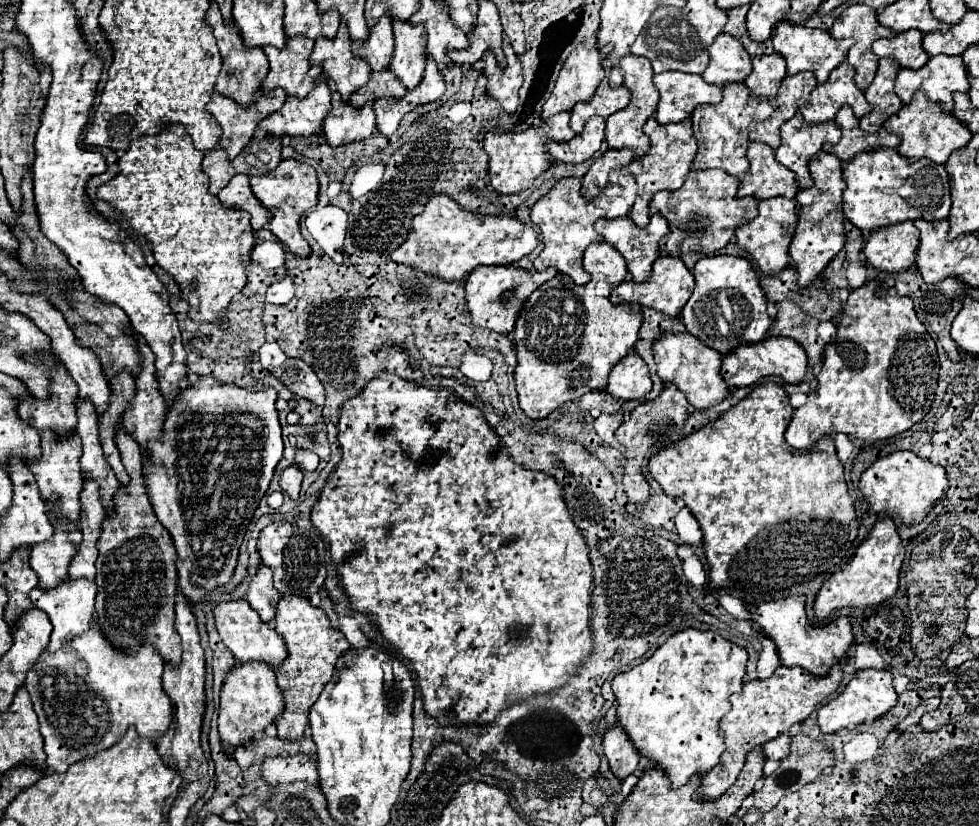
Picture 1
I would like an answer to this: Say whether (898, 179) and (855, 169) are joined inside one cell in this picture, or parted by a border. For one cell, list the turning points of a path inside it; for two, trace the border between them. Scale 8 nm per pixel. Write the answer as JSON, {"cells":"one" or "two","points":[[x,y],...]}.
{"cells":"one","points":[[882,184]]}

